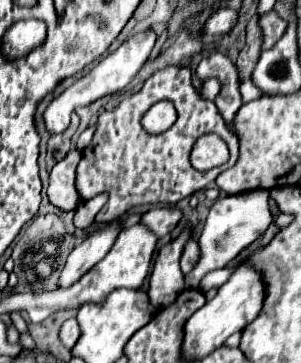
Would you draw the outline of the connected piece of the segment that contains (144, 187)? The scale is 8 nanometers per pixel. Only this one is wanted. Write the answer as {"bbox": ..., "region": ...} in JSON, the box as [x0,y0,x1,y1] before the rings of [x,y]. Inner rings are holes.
{"bbox":[76,65,240,223],"region":[[[170,65],[170,67],[156,71],[138,93],[122,99],[118,109],[104,111],[98,117],[98,125],[96,125],[92,141],[82,151],[82,161],[76,171],[76,189],[82,199],[90,199],[90,195],[96,197],[98,193],[104,193],[104,191],[110,193],[108,203],[96,215],[98,223],[108,223],[138,205],[148,205],[148,203],[176,205],[180,199],[192,195],[198,189],[204,189],[210,181],[216,179],[218,173],[230,169],[238,161],[238,157],[240,157],[238,137],[226,129],[224,119],[218,113],[214,101],[200,99],[198,89],[192,87],[190,67]],[[170,87],[186,87],[184,89],[186,93],[172,99]],[[162,99],[170,99],[176,105],[178,119],[168,131],[164,131],[160,135],[150,135],[142,129],[138,119],[142,117],[142,113],[146,113],[150,109],[152,103],[162,101]],[[206,133],[216,133],[228,143],[230,159],[224,165],[202,173],[190,165],[190,151],[192,151],[196,139]],[[122,135],[126,135],[126,141]],[[102,175],[106,175],[106,177],[102,177]],[[102,185],[104,185],[104,191],[102,191]]]}

